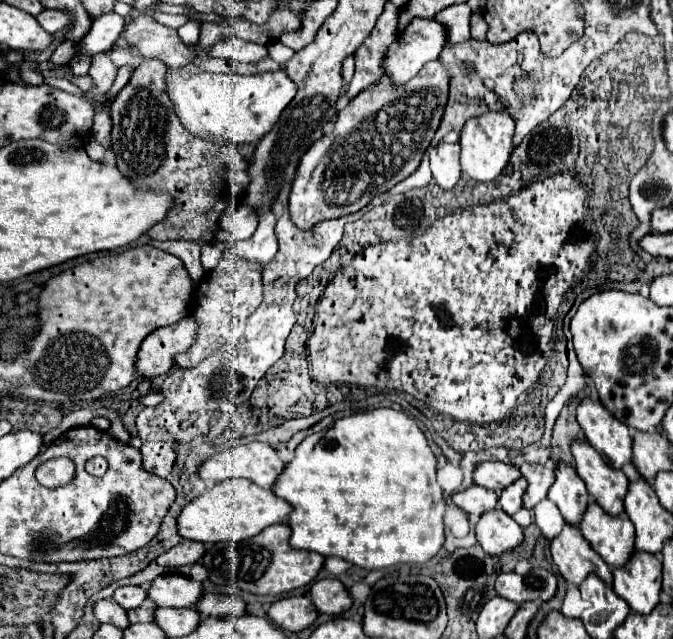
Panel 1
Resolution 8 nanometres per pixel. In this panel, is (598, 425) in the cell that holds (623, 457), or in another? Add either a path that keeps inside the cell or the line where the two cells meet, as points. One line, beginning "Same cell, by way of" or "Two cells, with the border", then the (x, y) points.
Same cell, by way of (607, 439)

